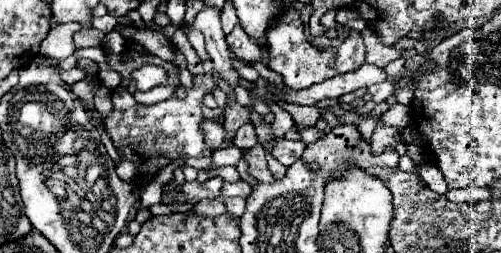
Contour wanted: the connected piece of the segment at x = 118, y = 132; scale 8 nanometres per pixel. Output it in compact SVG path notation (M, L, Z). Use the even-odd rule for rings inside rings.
M202 75L194 77L194 87L184 89L182 85L176 89L176 93L160 101L156 105L142 105L138 103L132 93L126 89L114 89L112 91L112 103L114 103L114 113L110 117L104 117L106 131L114 145L118 147L123 156L129 161L136 163L136 177L146 177L152 173L152 169L160 169L180 155L186 157L186 165L196 167L196 169L212 169L210 165L210 153L204 147L204 135L200 129L202 121L202 97L204 93L210 93L216 87L216 81L212 75Z

